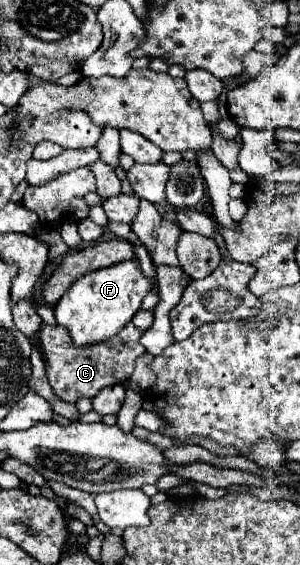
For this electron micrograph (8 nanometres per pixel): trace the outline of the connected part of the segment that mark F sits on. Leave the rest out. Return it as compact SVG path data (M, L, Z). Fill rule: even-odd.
M121 261L111 267L91 271L79 277L55 305L57 323L69 329L77 347L107 341L133 319L151 287L153 283L141 273L137 261Z

